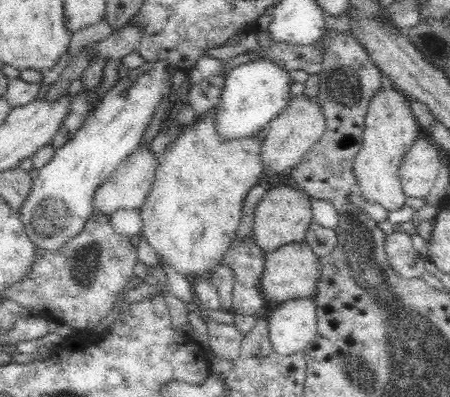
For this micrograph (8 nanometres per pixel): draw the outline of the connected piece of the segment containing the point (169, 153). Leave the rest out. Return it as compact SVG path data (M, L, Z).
M214 108L203 113L193 124L186 125L183 132L171 138L164 151L158 155L151 190L140 206L143 219L140 238L144 237L155 249L159 264L165 263L179 274L192 280L193 277L209 276L211 270L220 264L223 253L235 239L235 232L241 220L243 200L253 186L264 183L265 169L259 157L265 131L255 132L249 138L223 140L218 136Z

